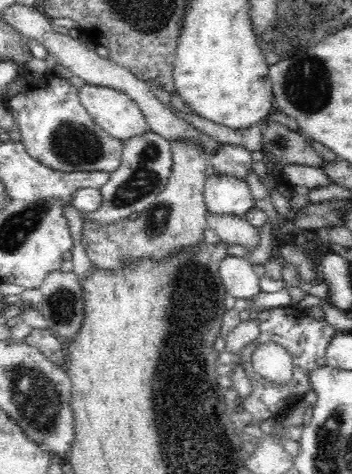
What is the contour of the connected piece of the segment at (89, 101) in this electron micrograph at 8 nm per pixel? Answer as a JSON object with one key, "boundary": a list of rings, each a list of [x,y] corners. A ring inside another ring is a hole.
{"boundary":[[[85,84],[79,89],[79,100],[95,123],[115,139],[125,141],[150,131],[139,106],[118,89]]]}

